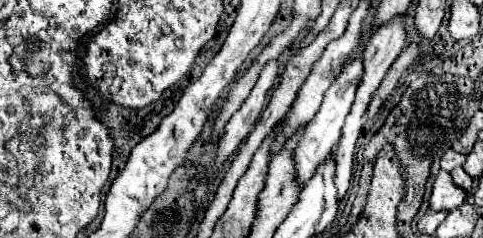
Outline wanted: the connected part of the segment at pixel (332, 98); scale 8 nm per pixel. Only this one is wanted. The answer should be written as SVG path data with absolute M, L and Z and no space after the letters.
M351 59L343 71L337 75L335 83L329 87L329 91L325 93L325 99L321 103L321 109L317 111L317 115L307 123L305 133L299 137L297 147L293 149L293 161L295 161L295 183L299 189L303 189L303 185L315 175L317 167L325 163L325 159L329 157L329 153L333 151L333 147L339 141L339 133L343 127L343 121L353 105L353 97L355 97L355 89L359 85L359 77L363 73L361 67L361 59Z

